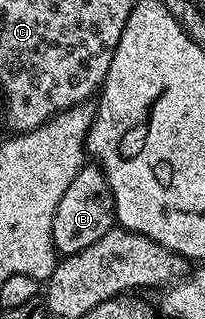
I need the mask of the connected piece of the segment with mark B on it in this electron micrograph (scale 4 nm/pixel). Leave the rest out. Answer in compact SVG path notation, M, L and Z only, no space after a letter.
M84 165L72 185L68 185L64 197L60 197L60 205L56 205L56 217L52 221L55 252L62 257L80 253L88 245L96 245L115 223L114 198L105 173L97 165Z

